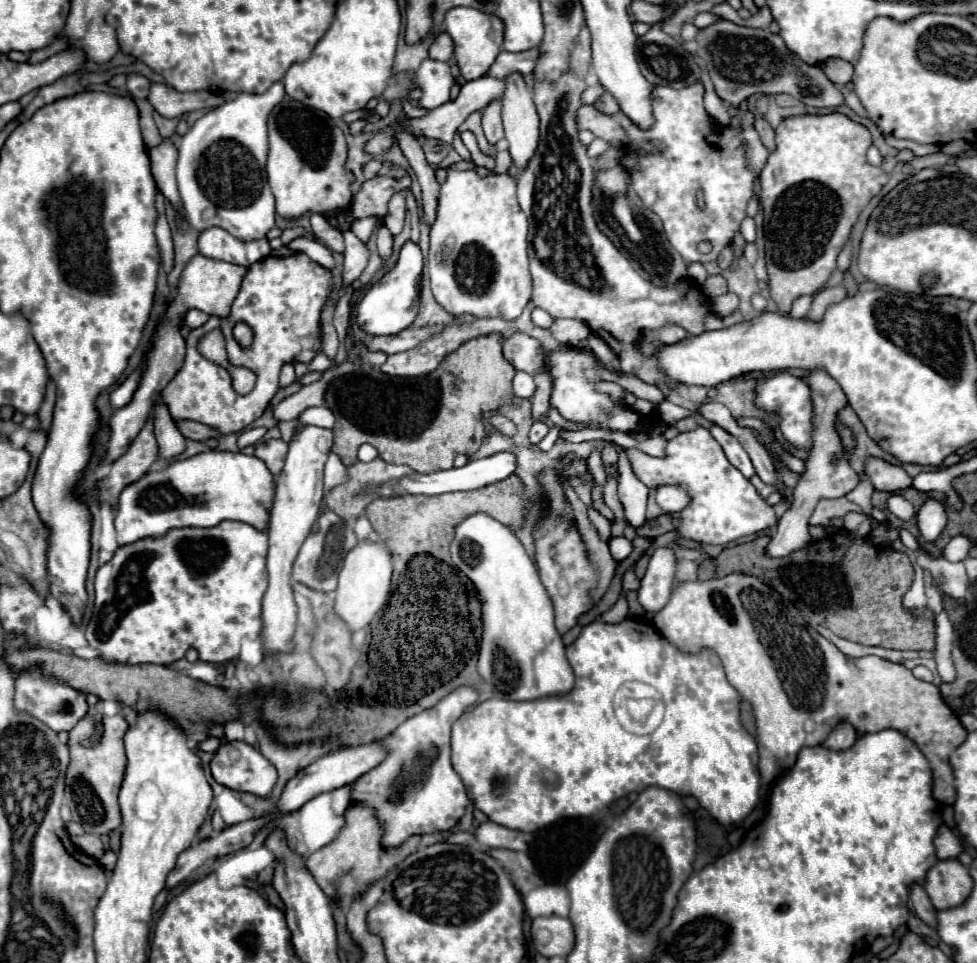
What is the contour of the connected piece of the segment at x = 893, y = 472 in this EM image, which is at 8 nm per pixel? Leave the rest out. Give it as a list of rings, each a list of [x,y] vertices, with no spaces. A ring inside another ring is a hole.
[[[867,458],[865,474],[875,490],[897,492],[911,486],[911,476],[901,466],[893,466],[881,458]]]

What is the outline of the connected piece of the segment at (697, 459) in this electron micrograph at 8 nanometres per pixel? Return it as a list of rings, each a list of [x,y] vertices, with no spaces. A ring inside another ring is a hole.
[[[703,426],[679,432],[675,438],[667,440],[663,458],[649,456],[637,448],[627,448],[625,452],[635,476],[645,486],[657,488],[675,484],[689,494],[687,508],[677,514],[677,532],[681,538],[695,540],[699,544],[729,544],[777,524],[773,508],[761,498],[755,486],[735,466],[731,466],[723,448]]]

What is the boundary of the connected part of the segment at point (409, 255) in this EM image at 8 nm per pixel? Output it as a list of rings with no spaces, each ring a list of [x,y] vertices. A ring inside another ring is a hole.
[[[405,242],[399,252],[397,264],[377,284],[373,284],[363,296],[363,300],[355,306],[353,320],[357,322],[357,326],[369,336],[393,336],[409,328],[419,310],[421,270],[423,270],[423,256],[419,246],[413,242]]]

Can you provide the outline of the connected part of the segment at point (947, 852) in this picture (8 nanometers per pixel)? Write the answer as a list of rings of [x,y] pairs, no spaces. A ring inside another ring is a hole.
[[[945,824],[939,826],[933,844],[935,844],[935,852],[937,852],[939,860],[957,858],[957,854],[961,852],[961,842],[955,838],[955,834]]]

